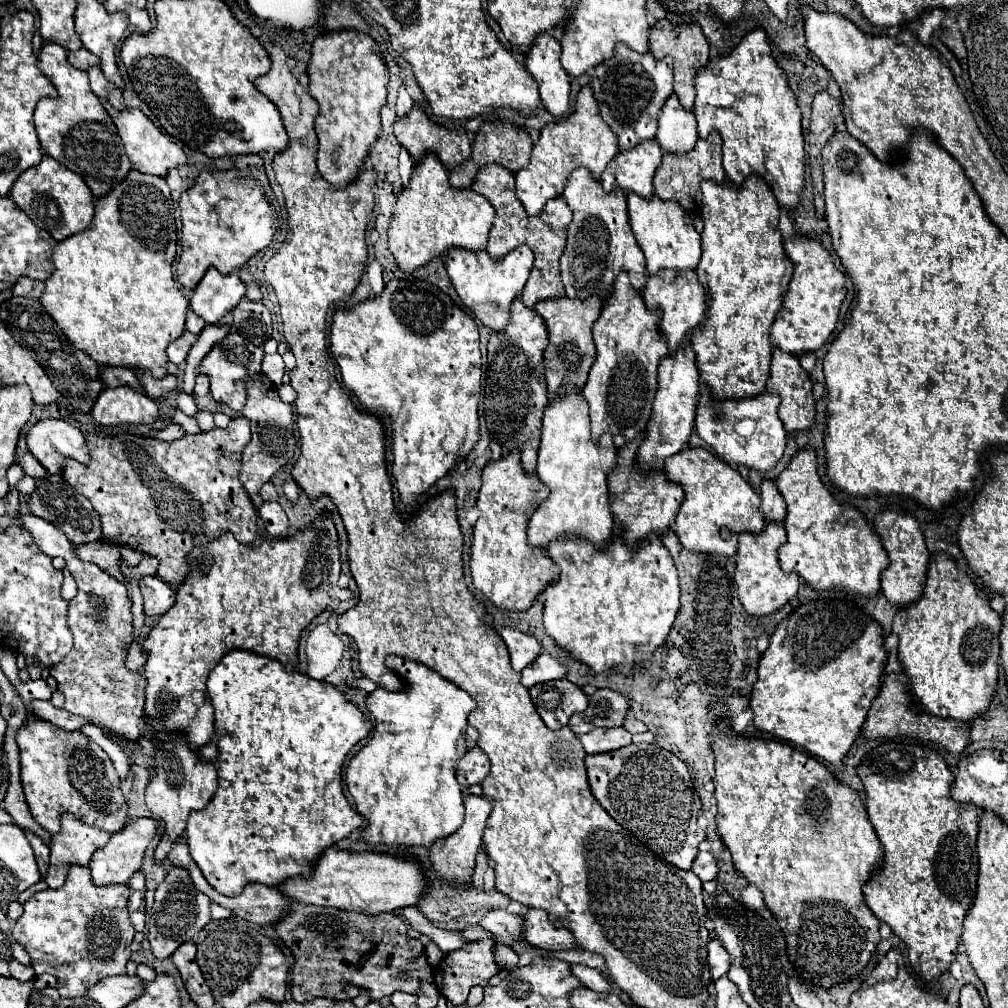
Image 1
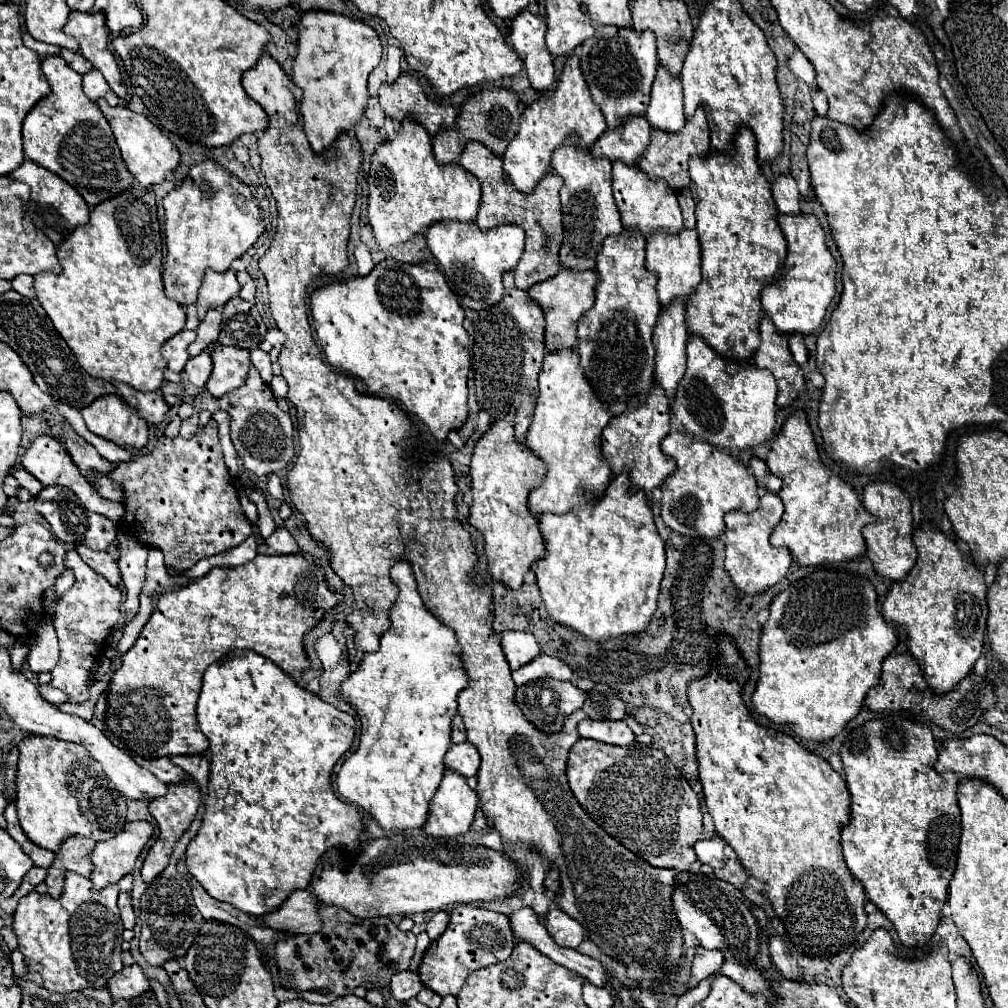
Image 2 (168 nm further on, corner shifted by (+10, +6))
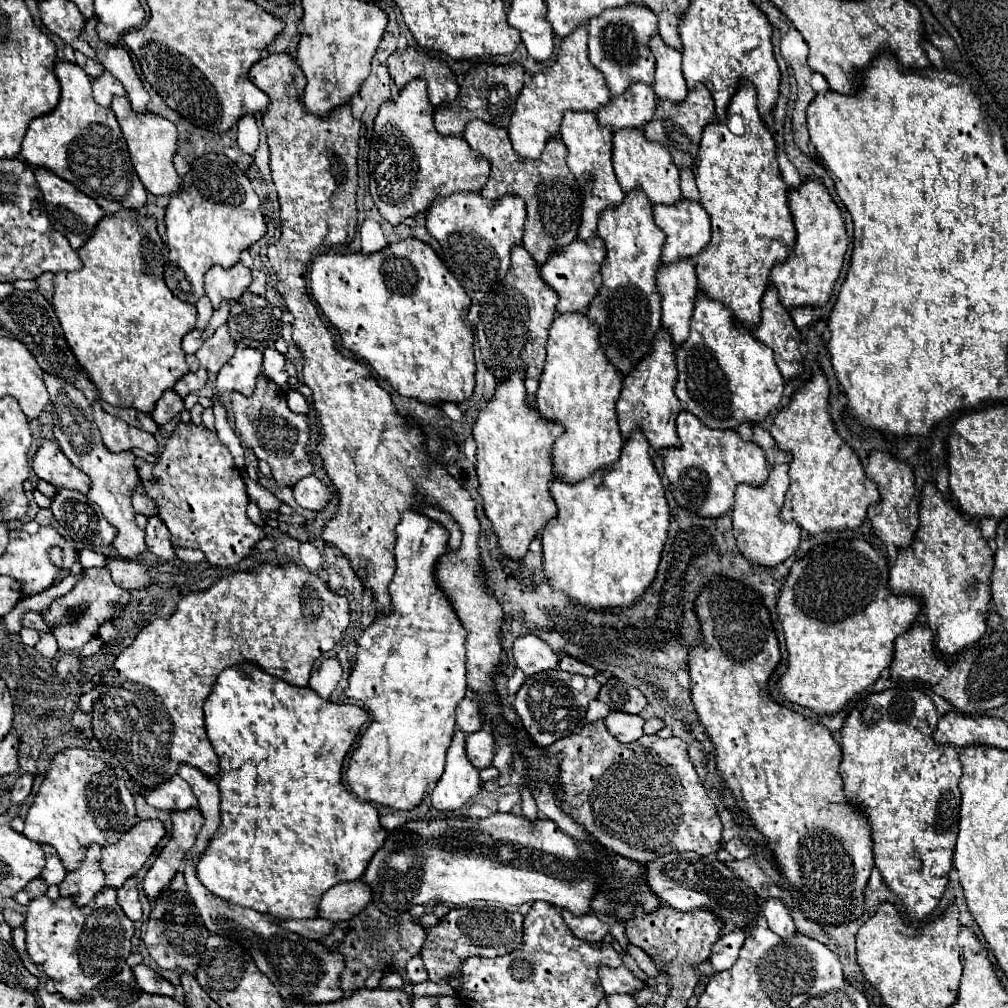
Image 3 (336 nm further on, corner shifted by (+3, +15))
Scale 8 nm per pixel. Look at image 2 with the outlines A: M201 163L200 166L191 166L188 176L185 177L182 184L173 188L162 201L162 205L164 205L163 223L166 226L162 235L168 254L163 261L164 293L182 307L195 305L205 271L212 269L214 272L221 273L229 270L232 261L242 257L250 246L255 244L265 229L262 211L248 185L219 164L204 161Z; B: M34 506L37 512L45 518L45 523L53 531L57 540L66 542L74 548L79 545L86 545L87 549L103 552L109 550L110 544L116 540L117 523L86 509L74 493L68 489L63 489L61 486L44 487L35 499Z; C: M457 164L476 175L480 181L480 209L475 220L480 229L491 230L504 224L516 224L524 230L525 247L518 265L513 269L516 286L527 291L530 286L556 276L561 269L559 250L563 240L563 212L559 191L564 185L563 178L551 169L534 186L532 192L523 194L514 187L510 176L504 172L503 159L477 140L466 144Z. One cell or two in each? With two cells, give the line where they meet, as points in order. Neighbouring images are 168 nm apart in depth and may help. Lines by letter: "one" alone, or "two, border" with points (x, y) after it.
A: one
B: one
C: one

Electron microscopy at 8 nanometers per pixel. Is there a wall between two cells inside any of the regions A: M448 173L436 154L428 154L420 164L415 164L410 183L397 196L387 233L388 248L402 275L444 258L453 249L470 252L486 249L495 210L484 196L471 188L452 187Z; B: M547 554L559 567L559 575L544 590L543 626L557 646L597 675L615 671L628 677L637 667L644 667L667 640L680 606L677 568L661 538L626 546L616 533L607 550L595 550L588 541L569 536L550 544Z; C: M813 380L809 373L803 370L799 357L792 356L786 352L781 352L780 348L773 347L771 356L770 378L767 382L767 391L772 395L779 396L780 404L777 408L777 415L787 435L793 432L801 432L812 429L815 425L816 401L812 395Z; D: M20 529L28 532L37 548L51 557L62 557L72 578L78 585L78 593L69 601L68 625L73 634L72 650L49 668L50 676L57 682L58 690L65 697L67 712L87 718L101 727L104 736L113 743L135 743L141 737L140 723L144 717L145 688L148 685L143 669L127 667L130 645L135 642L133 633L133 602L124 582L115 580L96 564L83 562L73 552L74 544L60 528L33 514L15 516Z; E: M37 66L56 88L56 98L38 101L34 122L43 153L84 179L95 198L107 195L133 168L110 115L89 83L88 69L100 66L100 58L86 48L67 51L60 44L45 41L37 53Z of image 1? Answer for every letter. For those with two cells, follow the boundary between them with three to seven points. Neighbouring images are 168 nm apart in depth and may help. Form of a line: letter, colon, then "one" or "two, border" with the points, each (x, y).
A: one
B: one
C: one
D: one
E: two, border (67, 51), (68, 62), (86, 71)

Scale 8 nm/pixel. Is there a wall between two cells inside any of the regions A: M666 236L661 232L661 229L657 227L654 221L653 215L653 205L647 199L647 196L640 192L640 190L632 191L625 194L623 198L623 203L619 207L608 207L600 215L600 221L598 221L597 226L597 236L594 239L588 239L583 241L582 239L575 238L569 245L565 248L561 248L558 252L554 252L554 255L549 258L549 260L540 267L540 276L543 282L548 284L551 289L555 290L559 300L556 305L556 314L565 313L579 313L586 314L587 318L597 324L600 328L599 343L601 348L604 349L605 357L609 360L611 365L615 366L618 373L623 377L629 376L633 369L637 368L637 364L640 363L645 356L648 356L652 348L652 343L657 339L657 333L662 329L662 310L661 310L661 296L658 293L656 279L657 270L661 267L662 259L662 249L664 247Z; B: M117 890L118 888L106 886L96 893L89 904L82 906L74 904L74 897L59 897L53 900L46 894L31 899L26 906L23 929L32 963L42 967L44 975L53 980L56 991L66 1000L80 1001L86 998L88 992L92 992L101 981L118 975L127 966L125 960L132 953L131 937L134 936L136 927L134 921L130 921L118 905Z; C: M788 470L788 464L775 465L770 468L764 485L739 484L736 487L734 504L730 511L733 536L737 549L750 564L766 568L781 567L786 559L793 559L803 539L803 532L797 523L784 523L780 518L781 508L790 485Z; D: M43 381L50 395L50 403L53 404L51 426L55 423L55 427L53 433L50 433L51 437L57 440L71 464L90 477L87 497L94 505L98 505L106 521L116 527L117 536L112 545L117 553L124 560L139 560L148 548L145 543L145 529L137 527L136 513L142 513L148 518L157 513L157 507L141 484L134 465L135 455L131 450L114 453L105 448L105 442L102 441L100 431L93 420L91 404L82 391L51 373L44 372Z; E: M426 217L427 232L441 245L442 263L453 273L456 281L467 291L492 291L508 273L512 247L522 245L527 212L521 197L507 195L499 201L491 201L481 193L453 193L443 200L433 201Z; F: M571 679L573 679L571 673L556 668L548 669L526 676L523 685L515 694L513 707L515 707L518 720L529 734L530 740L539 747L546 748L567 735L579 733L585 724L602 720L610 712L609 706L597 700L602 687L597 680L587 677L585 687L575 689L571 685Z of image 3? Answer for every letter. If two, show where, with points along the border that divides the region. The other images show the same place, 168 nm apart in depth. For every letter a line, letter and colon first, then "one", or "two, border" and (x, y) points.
A: two, border (597, 236), (604, 243), (605, 256), (599, 270), (601, 284), (586, 307), (586, 313)
B: one
C: one
D: two, border (140, 483), (132, 491), (131, 496), (131, 505), (135, 514)
E: one
F: two, border (596, 700), (594, 699), (587, 706), (584, 714), (585, 723)

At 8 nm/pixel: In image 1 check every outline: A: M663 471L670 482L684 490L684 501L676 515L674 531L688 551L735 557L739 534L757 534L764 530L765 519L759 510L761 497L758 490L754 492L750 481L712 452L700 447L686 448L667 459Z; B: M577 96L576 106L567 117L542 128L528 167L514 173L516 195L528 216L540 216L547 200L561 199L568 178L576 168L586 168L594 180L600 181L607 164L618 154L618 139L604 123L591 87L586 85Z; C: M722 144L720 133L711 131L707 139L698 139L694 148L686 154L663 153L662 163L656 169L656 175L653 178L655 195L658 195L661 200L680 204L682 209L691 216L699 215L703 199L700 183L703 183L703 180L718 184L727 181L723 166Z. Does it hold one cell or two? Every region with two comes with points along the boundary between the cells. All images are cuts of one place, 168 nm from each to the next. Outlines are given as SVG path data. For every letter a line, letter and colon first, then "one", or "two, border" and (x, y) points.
A: one
B: one
C: one

